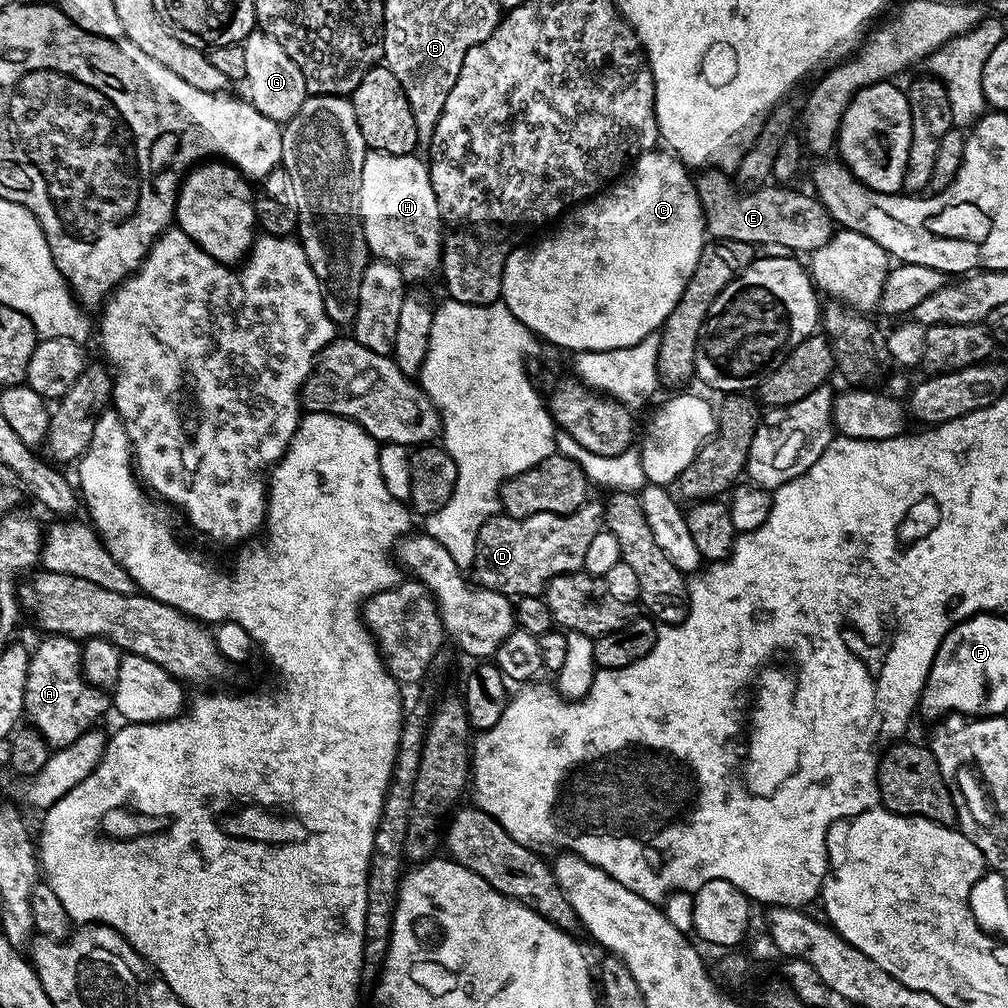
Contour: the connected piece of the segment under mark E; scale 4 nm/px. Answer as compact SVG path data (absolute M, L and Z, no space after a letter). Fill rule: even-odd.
M724 170L701 171L694 183L698 202L704 211L704 227L712 240L737 240L753 246L778 243L788 246L793 254L811 254L826 246L828 239L834 235L832 215L815 195L791 192L793 189L788 186L741 190Z

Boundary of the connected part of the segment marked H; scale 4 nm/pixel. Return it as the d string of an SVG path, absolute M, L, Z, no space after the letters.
M369 151L362 162L362 186L360 187L360 221L364 227L364 237L368 251L377 260L394 264L404 275L405 281L428 280L437 275L442 264L444 226L440 222L438 198L430 182L427 163L419 160L419 155L395 156L385 152Z

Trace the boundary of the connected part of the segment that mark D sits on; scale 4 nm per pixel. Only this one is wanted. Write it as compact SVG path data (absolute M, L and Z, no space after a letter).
M589 502L569 516L562 514L530 514L530 518L514 518L497 514L481 526L477 535L474 573L475 583L505 594L540 596L544 587L556 576L583 569L586 550L604 524L603 503Z

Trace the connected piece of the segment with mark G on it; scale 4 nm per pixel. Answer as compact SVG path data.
M259 30L250 33L244 39L243 46L246 54L247 99L258 111L266 114L266 118L277 122L294 118L294 114L310 95L302 78L302 70L298 70L294 58L290 58L290 54L286 54L286 50L282 50L282 46L278 46L278 42L270 38L270 34Z

